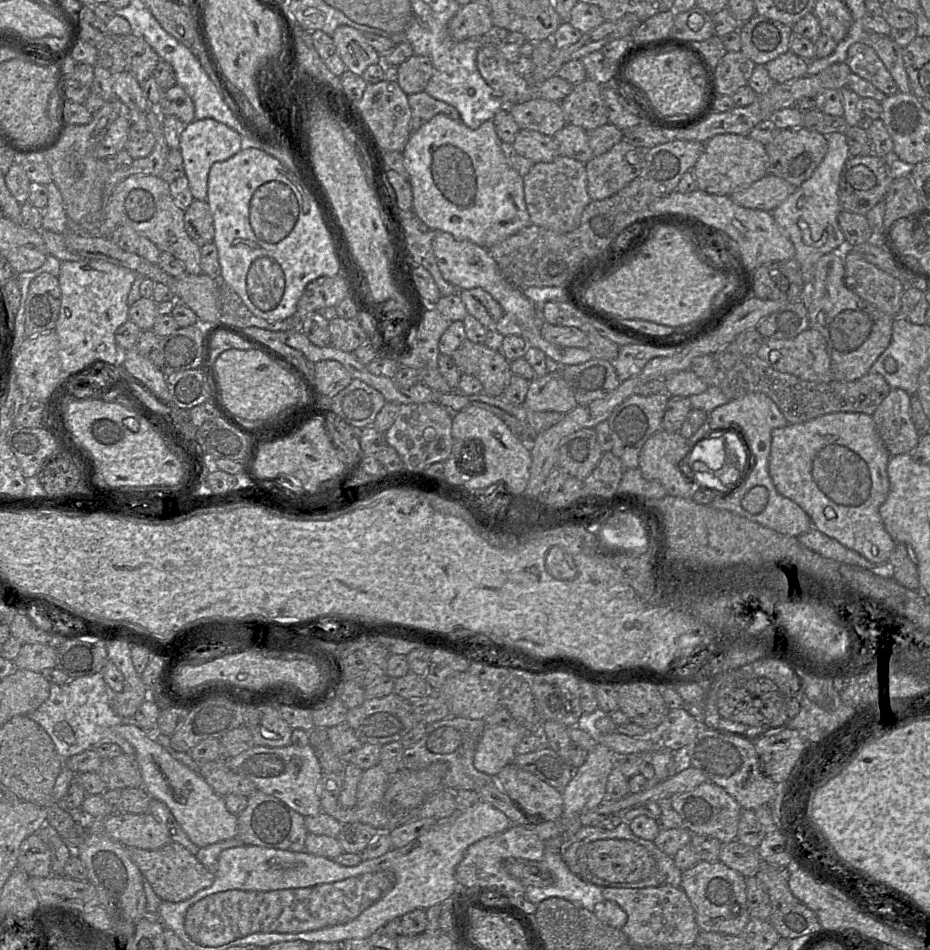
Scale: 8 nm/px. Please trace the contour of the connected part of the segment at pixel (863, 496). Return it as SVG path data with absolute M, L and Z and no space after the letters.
M835 412L774 429L771 433L768 469L776 490L808 515L812 528L856 551L872 563L885 563L896 545L885 530L879 514L879 508L889 493L887 465L890 457L871 415Z

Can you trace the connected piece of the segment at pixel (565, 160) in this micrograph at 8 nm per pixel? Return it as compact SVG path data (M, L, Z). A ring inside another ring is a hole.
M566 156L552 162L535 163L523 176L526 208L532 224L557 233L567 233L580 225L583 210L592 201L587 192L585 163Z

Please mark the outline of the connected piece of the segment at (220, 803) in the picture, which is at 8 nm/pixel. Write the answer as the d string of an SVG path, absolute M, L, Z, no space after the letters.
M134 724L116 726L116 733L135 749L143 788L152 799L165 803L188 838L199 848L237 837L238 816L230 813L223 796L217 794L199 772L175 759L151 735Z

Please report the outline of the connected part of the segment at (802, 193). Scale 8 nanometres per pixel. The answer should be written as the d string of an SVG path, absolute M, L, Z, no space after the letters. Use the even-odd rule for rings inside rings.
M840 133L824 135L828 151L813 174L787 199L776 207L771 215L795 248L794 259L799 264L804 282L802 302L808 307L812 294L812 276L818 260L831 252L842 252L846 247L844 235L838 224L841 212L838 187L841 171L850 157L846 136Z

